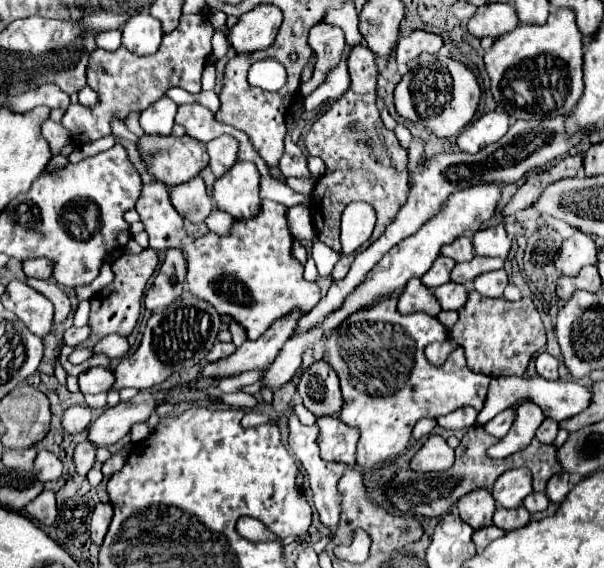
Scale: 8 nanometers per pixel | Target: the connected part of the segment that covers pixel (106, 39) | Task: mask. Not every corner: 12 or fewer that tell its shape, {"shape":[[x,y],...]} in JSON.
{"shape":[[120,30],[96,34],[96,46],[116,50],[120,46]]}

